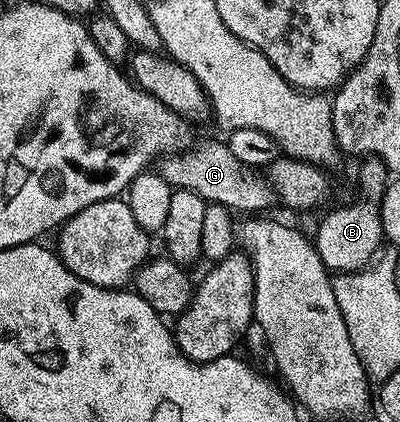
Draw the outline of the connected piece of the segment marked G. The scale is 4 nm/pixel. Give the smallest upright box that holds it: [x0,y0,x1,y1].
[158,139,277,214]

